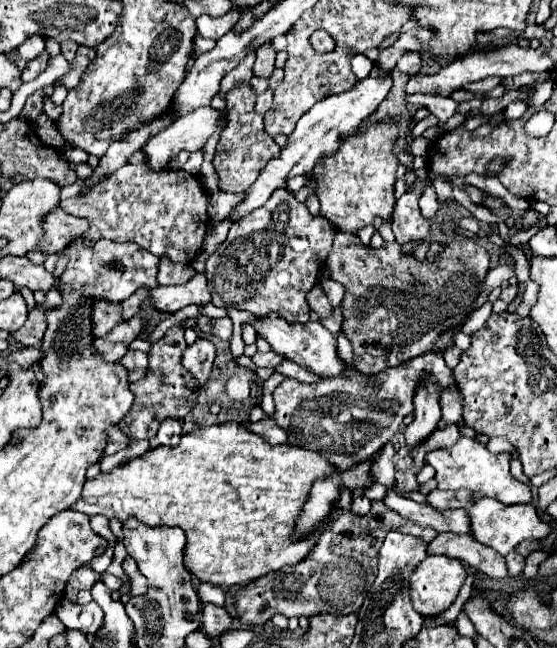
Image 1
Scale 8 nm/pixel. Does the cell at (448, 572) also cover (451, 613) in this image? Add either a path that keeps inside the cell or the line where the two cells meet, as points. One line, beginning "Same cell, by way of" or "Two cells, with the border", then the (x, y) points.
Two cells, with the border (423, 618), (441, 614), (454, 603), (467, 578), (468, 569)

